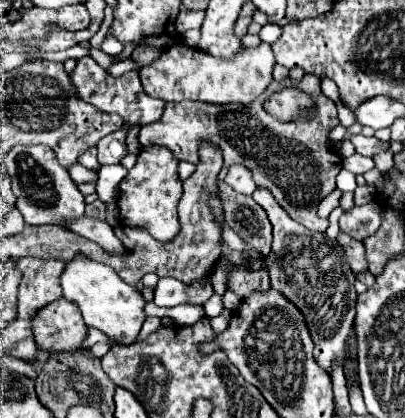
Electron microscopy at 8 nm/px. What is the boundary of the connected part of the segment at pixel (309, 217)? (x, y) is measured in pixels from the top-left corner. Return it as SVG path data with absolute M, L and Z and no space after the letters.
M306 74L298 82L298 86L314 98L318 118L306 118L290 124L278 122L264 110L262 98L256 98L250 104L166 104L162 118L154 124L146 124L140 130L140 144L164 146L178 160L186 160L192 164L200 162L198 146L202 142L216 144L222 150L226 168L234 164L246 166L252 172L256 186L266 188L292 220L306 226L308 230L326 232L330 222L318 218L316 212L318 204L336 188L336 176L342 170L342 156L338 154L338 150L328 146L328 132L340 122L336 104L320 90L318 76Z

